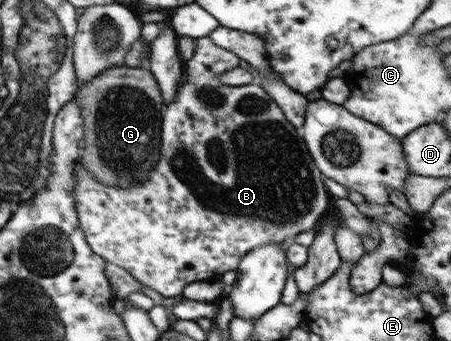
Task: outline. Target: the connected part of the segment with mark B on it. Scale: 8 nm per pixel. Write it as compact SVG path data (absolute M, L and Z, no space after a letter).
M209 36L196 39L195 53L191 59L184 62L183 82L175 99L165 104L162 114L162 144L160 158L154 170L151 170L149 178L144 181L136 181L131 187L117 187L105 185L97 181L81 164L76 163L76 203L78 218L81 228L85 231L86 240L91 249L100 257L115 263L119 268L129 272L137 282L150 287L163 297L180 297L187 285L204 280L221 282L222 275L228 271L237 271L239 262L245 254L259 246L267 244L290 243L301 232L317 229L321 221L327 216L329 199L331 195L322 180L323 175L317 167L305 140L301 136L300 129L291 125L285 117L282 109L269 97L269 94L261 87L253 84L243 86L223 85L218 77L230 69L239 65L240 59L231 50L223 49L215 45Z

